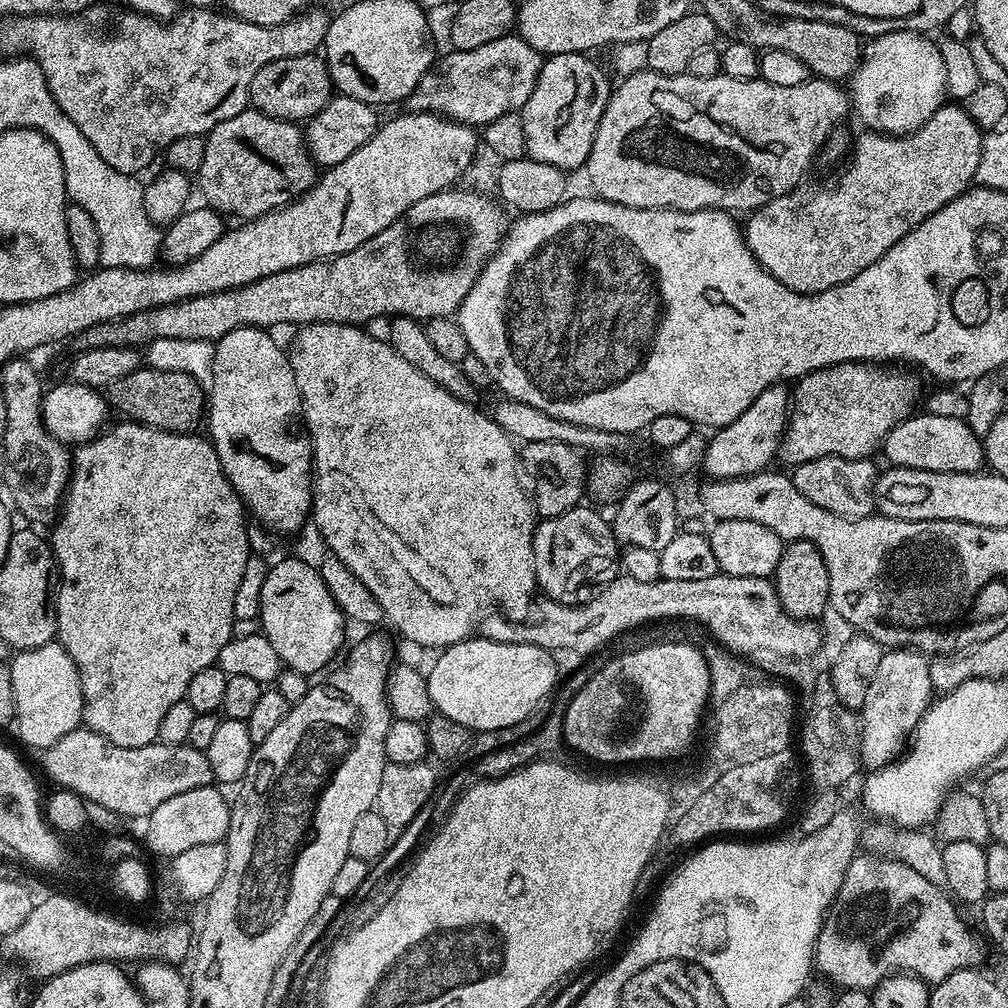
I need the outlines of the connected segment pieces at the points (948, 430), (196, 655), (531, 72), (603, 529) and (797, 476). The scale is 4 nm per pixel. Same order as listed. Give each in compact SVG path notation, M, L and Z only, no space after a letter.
M913 414L890 430L882 445L882 456L892 466L913 468L914 470L934 470L935 472L978 472L985 467L984 445L968 425L967 419L958 417L938 417L927 414Z
M113 423L95 439L87 440L72 452L68 490L63 497L58 519L51 525L50 543L56 566L60 569L60 584L56 587L56 635L60 645L70 654L80 675L84 699L83 727L114 742L114 746L133 748L157 743L162 717L169 712L170 706L174 706L174 702L187 697L190 678L194 678L198 670L213 667L217 663L219 652L233 638L231 628L236 618L234 594L237 593L246 564L250 561L250 549L249 525L244 522L246 509L240 503L240 495L234 491L232 483L220 468L216 446L211 439L203 435L200 437L200 434L158 430L149 424L120 423L124 424Z
M509 34L498 38L494 42L486 42L486 46L478 46L478 50L466 50L458 52L455 50L449 51L449 56L444 56L435 61L432 67L428 69L428 73L418 82L418 86L407 98L406 108L410 112L433 112L435 116L445 116L448 120L456 120L459 124L469 126L483 126L494 122L494 118L502 118L502 114L510 114L511 112L520 112L524 107L524 103L530 98L530 94L534 90L534 86L538 82L538 74L540 68L545 62L545 57L538 50L534 50L534 46L530 46L518 34Z
M577 506L557 516L541 519L532 535L534 546L534 570L536 583L541 593L558 604L586 604L601 588L605 588L618 575L618 561L622 552L618 547L612 525L603 520L592 508Z
M827 456L795 465L790 475L794 486L798 486L798 490L802 490L802 494L814 502L814 506L822 506L822 510L830 510L830 514L844 516L847 520L861 520L873 515L876 508L878 468L872 463L871 459L847 460Z

